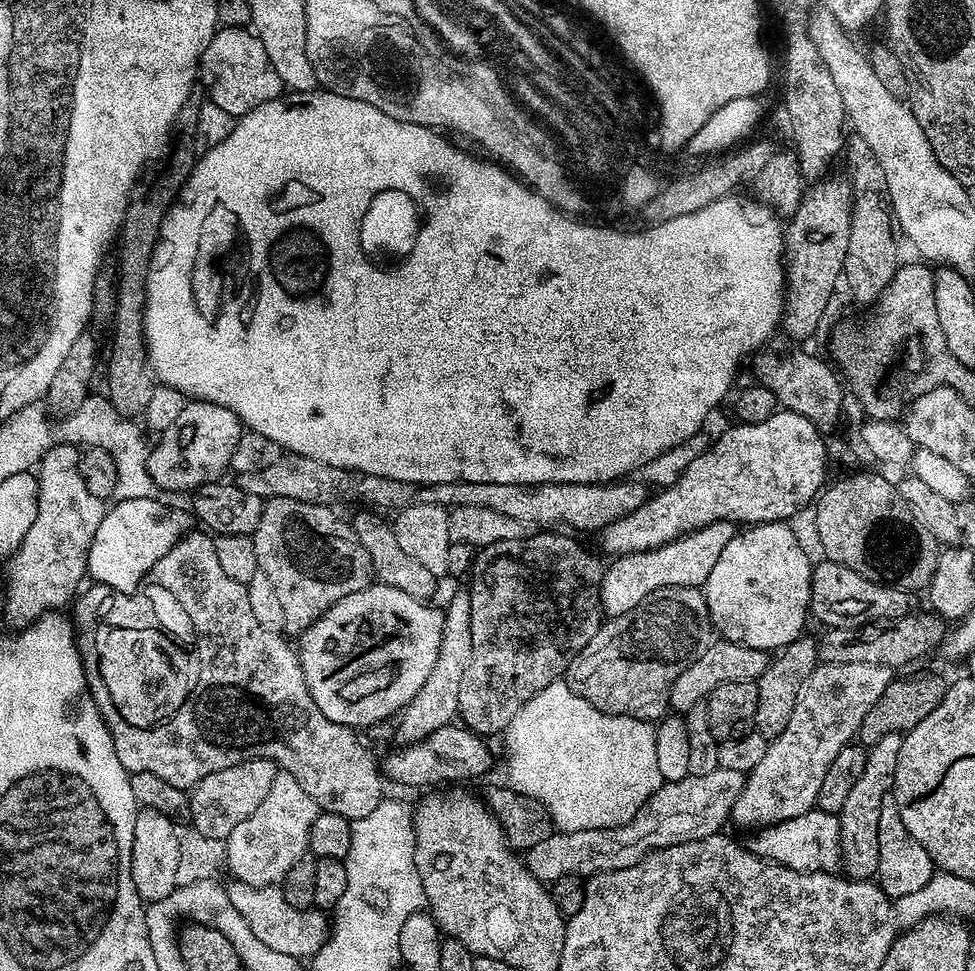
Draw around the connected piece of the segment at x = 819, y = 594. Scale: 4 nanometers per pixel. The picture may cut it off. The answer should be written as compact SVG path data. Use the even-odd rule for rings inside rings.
M824 558L821 561L821 564L817 563L812 569L810 612L815 619L817 616L824 623L825 629L846 626L857 628L863 624L869 624L871 620L889 620L913 615L913 593L862 578L854 570L833 560Z

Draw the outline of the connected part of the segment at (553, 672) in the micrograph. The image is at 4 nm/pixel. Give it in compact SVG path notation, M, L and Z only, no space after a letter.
M536 530L522 538L494 542L475 553L474 563L470 569L472 585L468 584L466 588L470 598L470 634L473 640L473 650L471 651L470 664L466 668L465 674L462 675L462 682L459 683L457 710L463 727L469 728L478 736L488 738L491 737L491 732L500 734L508 729L514 714L518 714L518 710L522 710L522 706L526 706L526 702L530 702L530 698L534 698L534 694L538 694L538 690L546 690L546 686L561 679L567 673L572 659L584 649L586 642L590 642L590 638L594 638L594 634L598 634L602 623L600 587L606 567L605 561L600 561L601 557L595 551L592 553L586 545L579 544L575 540L575 538L577 539L575 535L572 535L573 537L563 536L560 532L563 531Z

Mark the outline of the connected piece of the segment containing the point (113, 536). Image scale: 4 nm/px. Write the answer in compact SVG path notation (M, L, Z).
M160 498L117 499L105 511L102 522L98 526L98 534L94 534L94 542L88 551L88 576L95 583L105 584L119 592L132 592L144 580L144 575L155 567L158 558L162 558L162 554L170 551L179 542L181 536L193 527L193 517L187 511L184 512L179 512L176 508L168 509Z

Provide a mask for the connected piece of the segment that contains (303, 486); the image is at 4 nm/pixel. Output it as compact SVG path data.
M281 454L278 462L273 462L262 470L254 470L254 474L237 472L234 482L242 490L246 490L246 494L254 494L265 502L274 498L294 498L298 502L332 506L335 505L335 500L361 500L364 503L361 505L364 506L399 510L407 508L417 499L417 489L410 482L398 482L394 478L371 476L365 472L348 472L344 468L326 466L314 458L291 454Z

